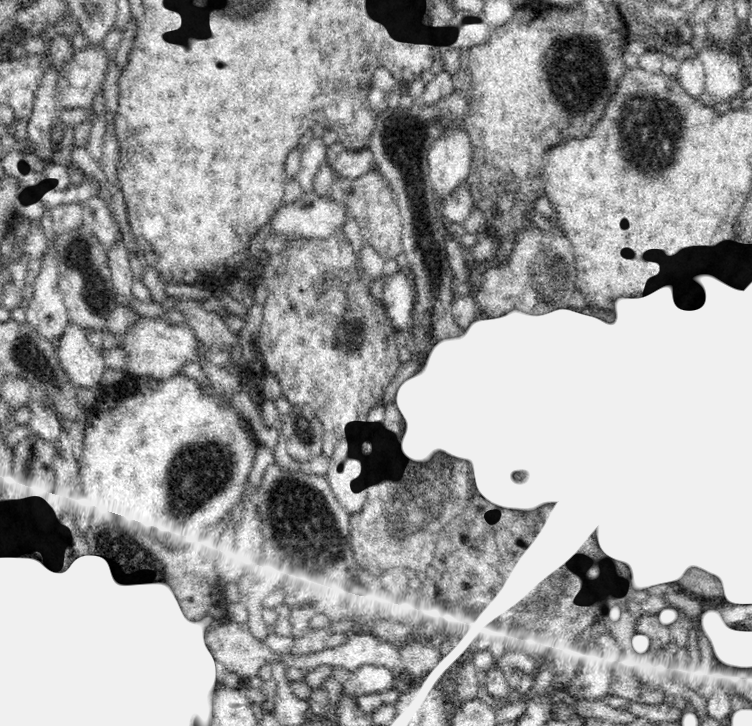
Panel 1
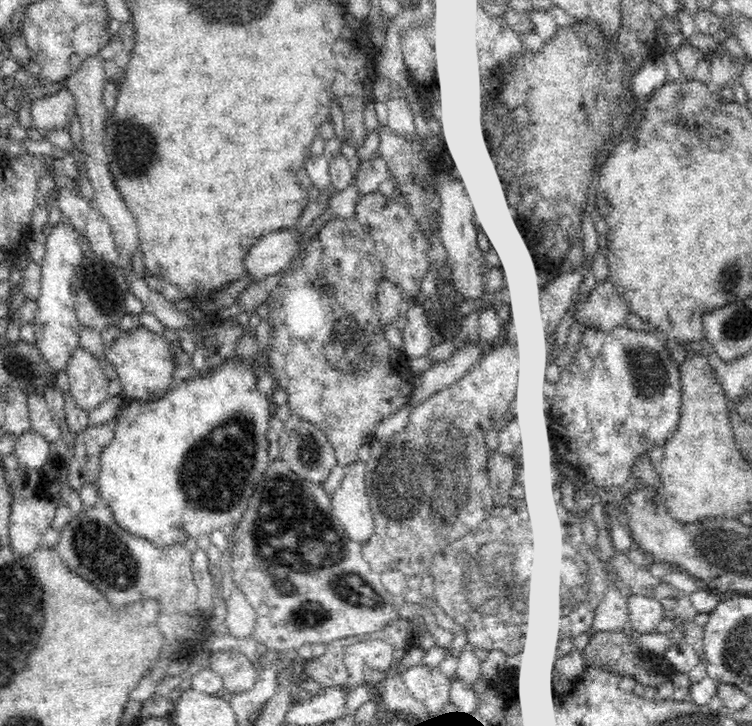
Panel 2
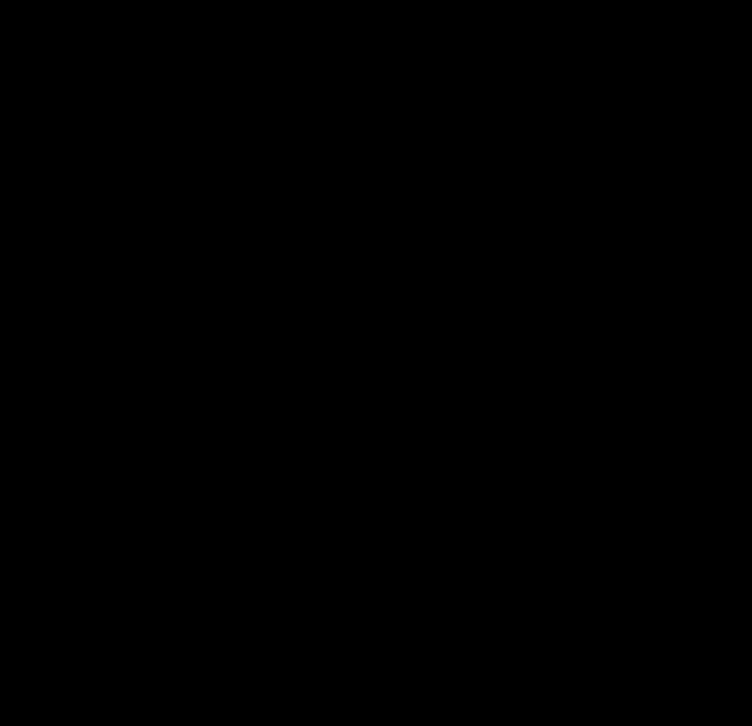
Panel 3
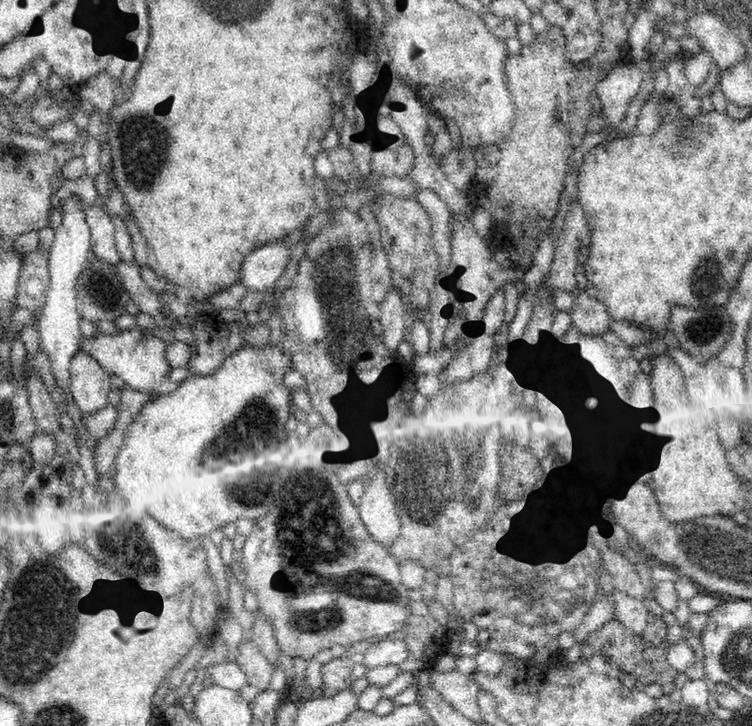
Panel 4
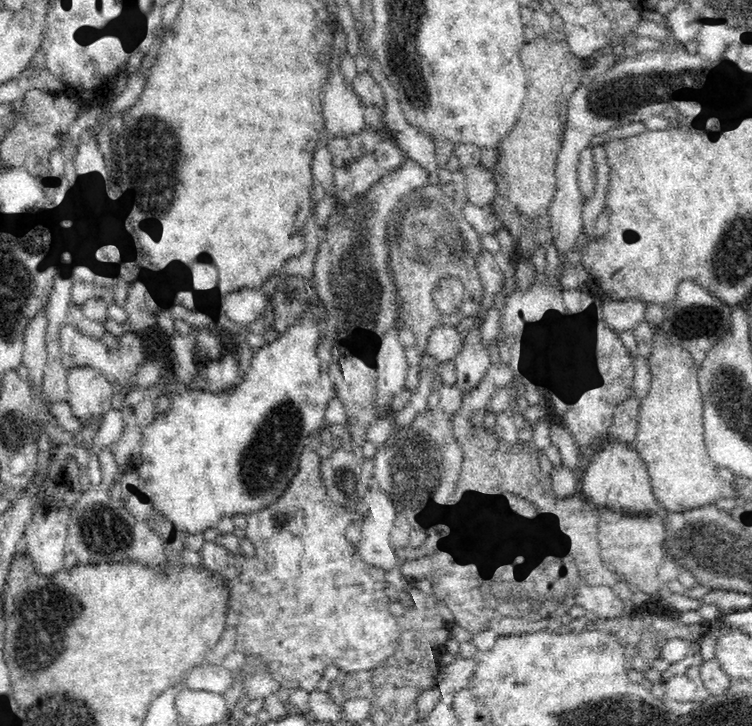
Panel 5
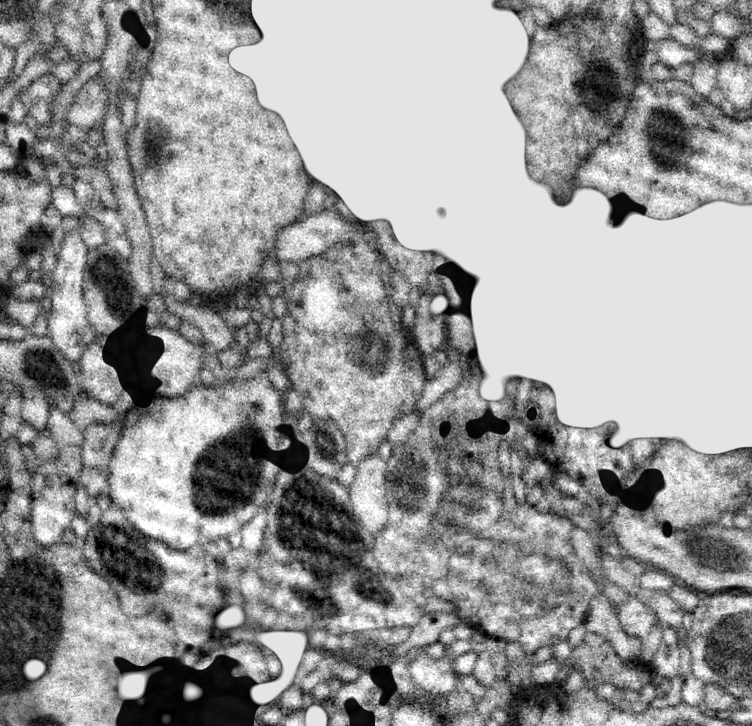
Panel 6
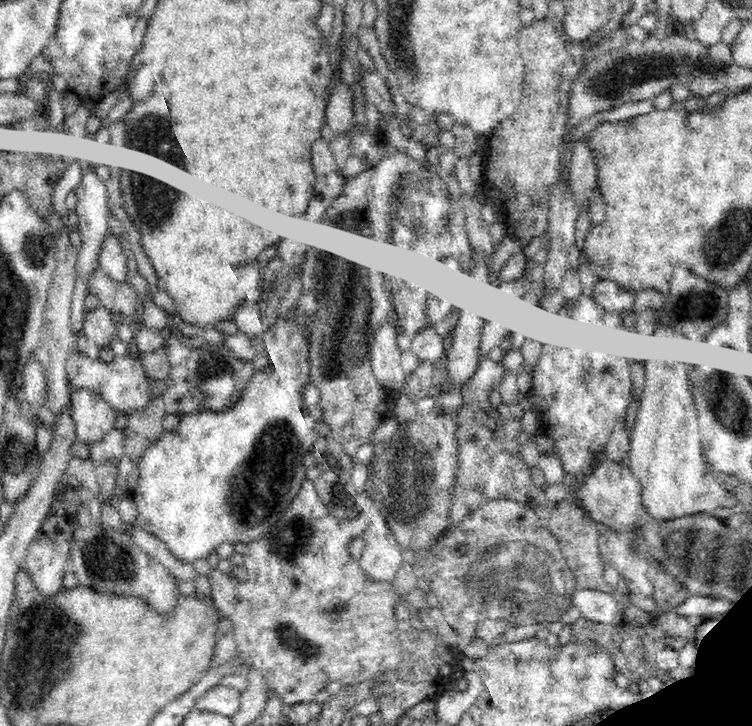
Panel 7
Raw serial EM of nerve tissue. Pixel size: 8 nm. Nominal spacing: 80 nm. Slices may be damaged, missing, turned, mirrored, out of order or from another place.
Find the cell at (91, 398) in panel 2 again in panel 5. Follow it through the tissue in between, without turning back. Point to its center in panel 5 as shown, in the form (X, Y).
(90, 393)

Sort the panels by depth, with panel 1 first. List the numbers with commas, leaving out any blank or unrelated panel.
1, 6, 2, 4, 7, 5

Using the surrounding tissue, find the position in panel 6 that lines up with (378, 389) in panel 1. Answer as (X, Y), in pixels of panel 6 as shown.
(405, 405)

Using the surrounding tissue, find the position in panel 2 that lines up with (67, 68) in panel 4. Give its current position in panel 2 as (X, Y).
(50, 70)

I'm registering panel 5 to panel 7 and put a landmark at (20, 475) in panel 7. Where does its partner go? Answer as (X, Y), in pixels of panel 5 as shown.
(22, 449)

